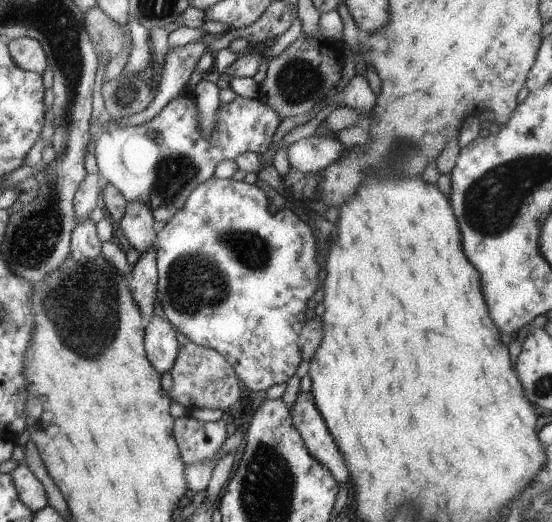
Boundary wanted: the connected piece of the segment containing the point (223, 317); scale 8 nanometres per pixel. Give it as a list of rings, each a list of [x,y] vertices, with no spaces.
[[[211,177],[191,190],[183,206],[157,229],[155,240],[155,260],[158,274],[156,298],[161,305],[165,318],[189,342],[216,350],[221,356],[224,356],[225,362],[233,368],[242,389],[245,388],[251,390],[251,392],[263,392],[270,386],[285,383],[295,373],[299,362],[301,362],[299,332],[305,324],[305,310],[307,310],[305,302],[315,292],[315,286],[318,288],[320,285],[317,280],[317,272],[319,272],[321,266],[315,264],[317,262],[315,260],[317,252],[315,252],[316,245],[311,228],[288,208],[279,205],[271,212],[269,203],[270,200],[265,196],[265,192],[254,184],[250,185],[231,178],[218,179]]]

